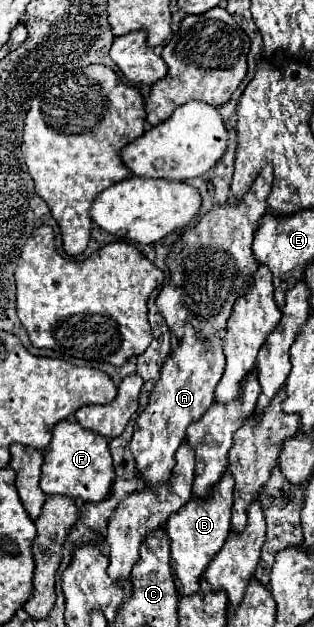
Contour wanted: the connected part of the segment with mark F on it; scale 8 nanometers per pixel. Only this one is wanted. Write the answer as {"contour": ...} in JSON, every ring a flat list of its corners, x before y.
{"contour":[[75,420,57,422,51,434,51,444,43,450,45,460,41,466,39,488,43,488,45,494,63,494,81,502,105,500,111,492,111,484,115,478,107,440,83,428]]}

